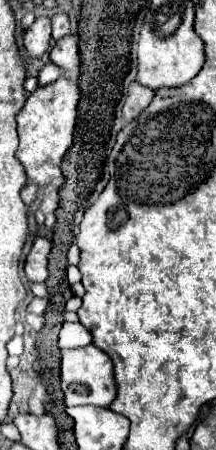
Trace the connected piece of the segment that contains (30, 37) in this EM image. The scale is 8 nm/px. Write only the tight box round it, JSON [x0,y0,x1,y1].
[23,16,51,56]

